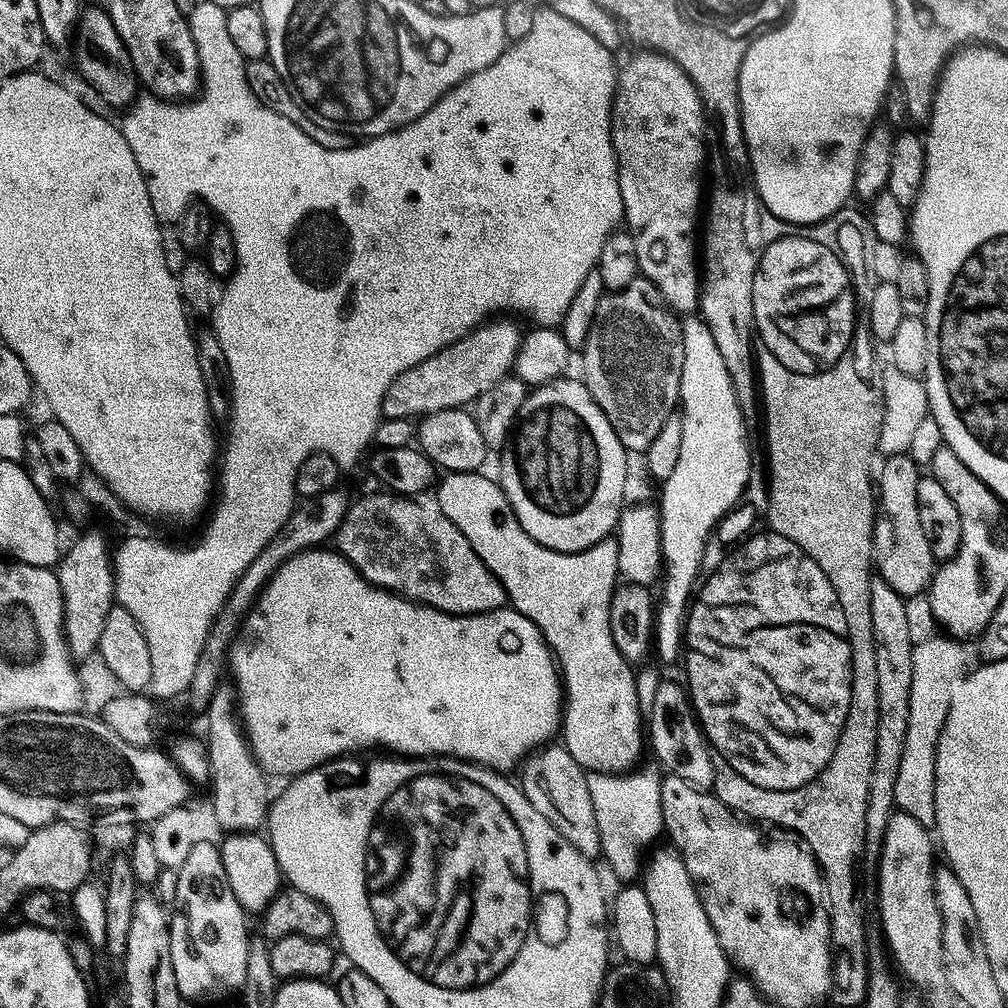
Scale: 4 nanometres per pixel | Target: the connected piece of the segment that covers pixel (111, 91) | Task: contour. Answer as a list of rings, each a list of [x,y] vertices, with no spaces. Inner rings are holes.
[[[89,7],[81,17],[76,40],[79,75],[90,83],[115,110],[126,110],[139,97],[140,83],[126,44],[105,9]]]

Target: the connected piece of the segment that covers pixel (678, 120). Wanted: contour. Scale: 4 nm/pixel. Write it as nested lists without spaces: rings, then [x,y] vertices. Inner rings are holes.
[[[651,50],[637,51],[637,56],[628,65],[621,67],[618,72],[618,87],[616,90],[616,102],[614,105],[615,119],[612,121],[612,141],[616,147],[616,161],[620,163],[620,189],[622,190],[622,202],[624,203],[624,215],[626,217],[627,231],[634,238],[634,246],[638,246],[638,262],[640,263],[640,276],[649,280],[660,293],[661,301],[671,311],[677,314],[683,312],[695,313],[700,306],[700,294],[702,291],[702,264],[698,259],[698,237],[702,232],[702,204],[700,199],[705,199],[706,188],[700,181],[700,171],[704,168],[704,159],[708,156],[708,144],[704,141],[704,135],[708,132],[709,121],[706,119],[704,100],[700,91],[694,86],[690,77],[681,70],[670,58],[661,56]]]

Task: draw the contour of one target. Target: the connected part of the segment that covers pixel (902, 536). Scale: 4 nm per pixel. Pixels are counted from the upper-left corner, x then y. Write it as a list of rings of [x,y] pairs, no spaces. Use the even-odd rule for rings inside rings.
[[[889,456],[883,461],[884,469],[878,472],[878,515],[876,518],[876,537],[872,543],[874,549],[874,566],[878,571],[879,579],[884,580],[900,596],[911,598],[913,596],[923,596],[931,589],[938,571],[938,562],[934,558],[934,550],[930,550],[930,541],[926,538],[926,530],[922,530],[922,517],[918,515],[918,482],[920,481],[921,469],[913,462],[911,456]]]

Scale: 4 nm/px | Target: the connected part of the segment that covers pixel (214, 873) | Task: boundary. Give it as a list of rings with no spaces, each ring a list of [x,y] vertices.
[[[204,840],[197,841],[194,850],[190,852],[190,857],[186,858],[186,862],[183,863],[183,866],[177,873],[177,890],[174,893],[174,899],[176,899],[176,904],[182,911],[192,914],[192,916],[187,917],[184,914],[176,915],[175,913],[171,919],[171,958],[174,961],[174,970],[177,975],[178,988],[181,997],[188,1002],[191,1002],[191,1000],[194,1002],[210,1002],[212,1000],[220,1000],[223,997],[228,998],[234,994],[239,995],[241,991],[243,991],[246,982],[247,963],[249,962],[249,946],[252,941],[252,934],[249,934],[248,932],[248,924],[246,922],[248,914],[235,898],[234,892],[230,888],[229,878],[226,876],[225,863],[222,862],[219,845],[217,843],[212,844],[210,842],[204,842]]]

